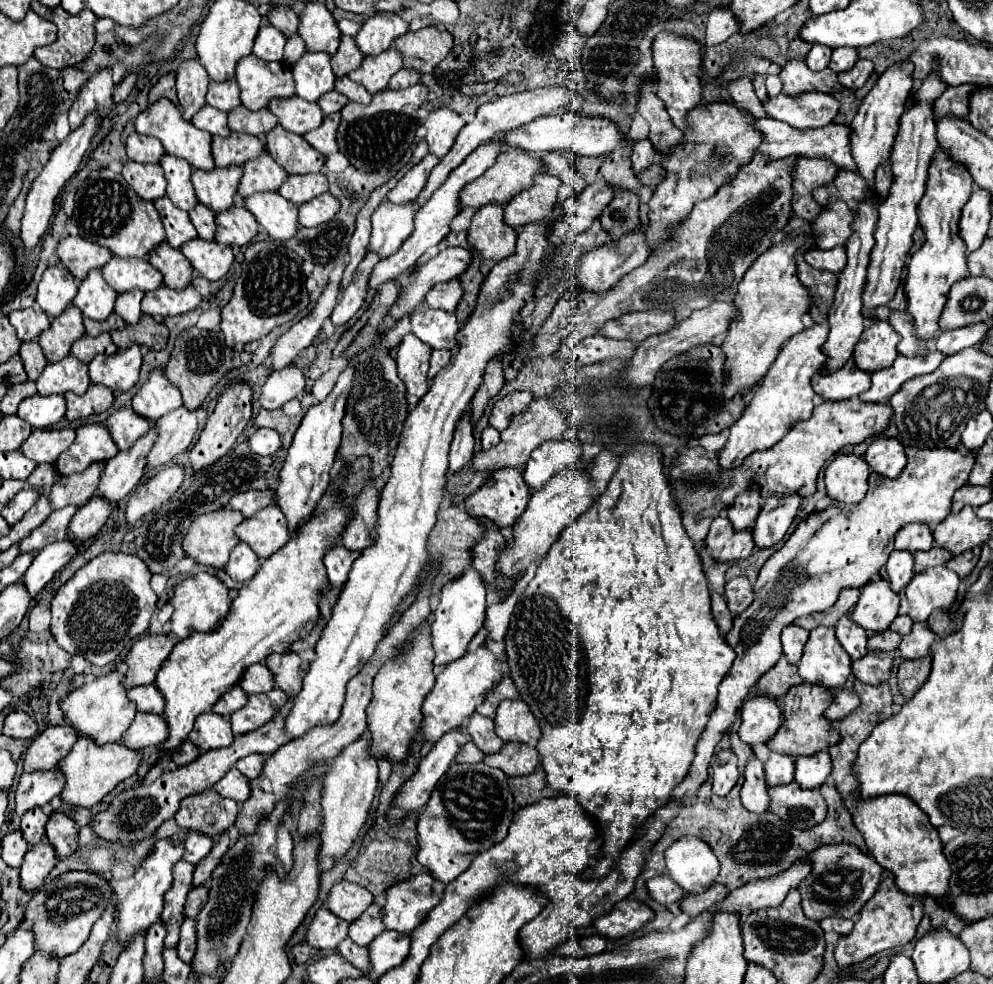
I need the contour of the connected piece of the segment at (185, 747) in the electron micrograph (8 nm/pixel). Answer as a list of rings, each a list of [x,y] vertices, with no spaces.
[[[186,740],[186,742],[172,754],[172,760],[174,760],[176,766],[186,766],[186,764],[190,764],[198,754],[200,754],[200,750],[198,750],[190,740]]]

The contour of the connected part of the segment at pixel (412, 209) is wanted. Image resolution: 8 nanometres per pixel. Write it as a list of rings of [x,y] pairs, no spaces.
[[[384,200],[372,214],[372,240],[368,250],[374,250],[380,258],[394,254],[412,234],[416,212],[416,200],[404,204],[392,204],[390,200]]]

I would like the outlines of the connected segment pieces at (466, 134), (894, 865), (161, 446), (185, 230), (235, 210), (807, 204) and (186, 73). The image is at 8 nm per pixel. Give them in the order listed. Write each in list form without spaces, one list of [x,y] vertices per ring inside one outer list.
[[[552,86],[552,88],[530,90],[530,92],[518,92],[518,94],[502,96],[502,98],[498,98],[498,100],[494,100],[494,102],[482,104],[482,106],[478,108],[478,112],[476,112],[474,122],[466,124],[466,126],[460,130],[460,134],[458,134],[458,138],[456,138],[456,142],[454,142],[454,148],[452,148],[452,150],[440,160],[440,164],[430,172],[430,178],[428,178],[424,190],[420,192],[420,198],[418,198],[420,206],[422,206],[422,204],[432,196],[432,192],[446,180],[446,176],[448,176],[460,162],[464,162],[464,158],[466,158],[472,150],[476,150],[480,144],[484,144],[486,140],[496,138],[498,134],[502,134],[502,132],[506,132],[506,130],[518,128],[520,124],[532,122],[536,116],[552,114],[552,112],[556,112],[556,110],[568,106],[568,104],[570,104],[570,106],[582,106],[582,98],[574,96],[566,86]]]
[[[858,792],[852,796],[856,806],[854,824],[862,832],[868,852],[876,862],[894,874],[896,886],[904,894],[912,896],[930,896],[936,902],[948,896],[948,880],[952,876],[950,864],[942,854],[942,842],[936,828],[928,822],[928,816],[912,804],[906,796],[878,796],[872,800],[858,800]]]
[[[180,406],[164,414],[158,420],[158,440],[148,454],[148,464],[152,466],[170,464],[176,454],[188,450],[196,430],[198,418],[194,410],[186,410],[184,406]]]
[[[168,196],[154,200],[154,206],[160,214],[160,220],[166,228],[166,240],[172,248],[180,248],[186,240],[196,238],[196,228],[192,228],[188,212],[176,208],[172,200],[168,200]]]
[[[232,206],[216,214],[216,242],[228,246],[248,246],[256,234],[258,222],[244,206]]]
[[[796,156],[794,168],[792,168],[792,210],[796,216],[812,222],[820,206],[812,198],[812,190],[818,186],[828,184],[836,176],[838,168],[828,158],[808,158],[808,156]]]
[[[184,60],[176,70],[176,92],[182,106],[182,116],[192,120],[192,116],[206,102],[208,72],[198,60]]]

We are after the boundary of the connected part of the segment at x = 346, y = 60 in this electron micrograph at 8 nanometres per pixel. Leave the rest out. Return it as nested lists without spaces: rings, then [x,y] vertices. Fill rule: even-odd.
[[[342,36],[336,54],[330,56],[332,70],[334,70],[334,74],[336,74],[338,78],[340,78],[340,76],[346,76],[348,72],[356,70],[356,68],[362,64],[362,58],[364,58],[364,54],[358,50],[354,38],[352,38],[352,36]]]

